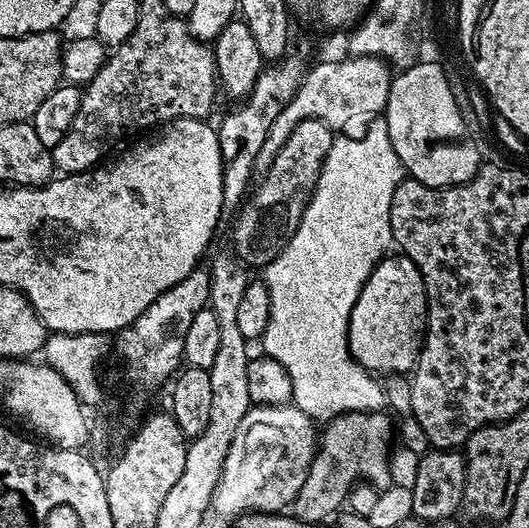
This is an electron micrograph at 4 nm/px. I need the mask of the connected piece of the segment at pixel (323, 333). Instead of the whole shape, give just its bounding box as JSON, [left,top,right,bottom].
[261,117,405,425]

